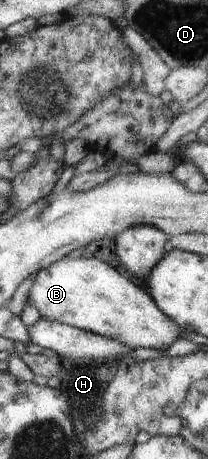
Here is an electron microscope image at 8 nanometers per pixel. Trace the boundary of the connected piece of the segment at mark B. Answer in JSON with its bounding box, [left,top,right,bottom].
[27,257,191,350]

